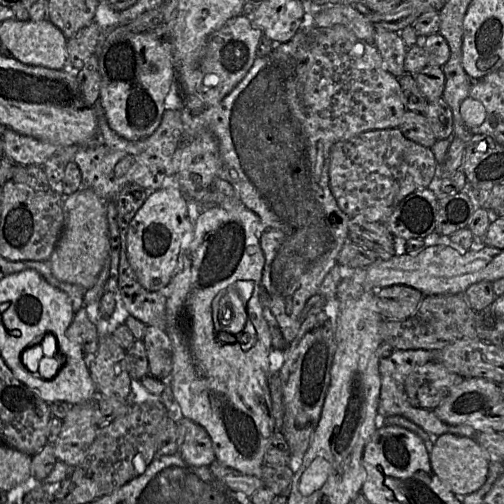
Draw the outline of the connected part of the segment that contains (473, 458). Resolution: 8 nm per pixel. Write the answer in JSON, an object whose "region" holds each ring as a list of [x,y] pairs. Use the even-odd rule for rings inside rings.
{"region":[[[453,434],[434,437],[429,456],[433,473],[460,501],[465,495],[478,490],[487,478],[490,462],[487,454],[474,438]]]}

